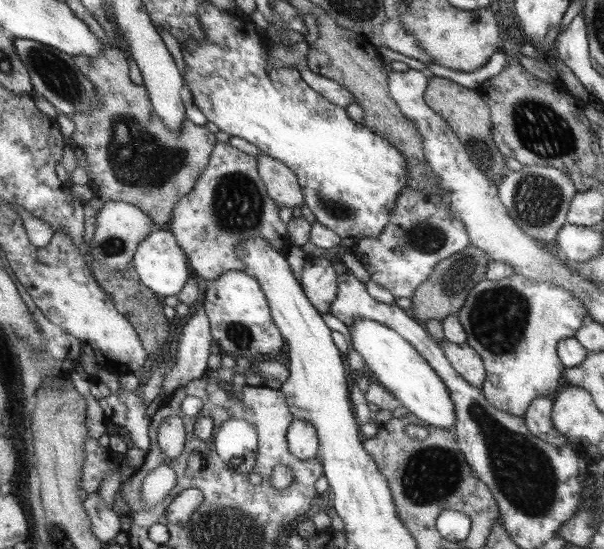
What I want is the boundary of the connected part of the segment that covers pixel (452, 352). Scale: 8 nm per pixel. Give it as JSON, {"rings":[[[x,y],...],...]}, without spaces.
{"rings":[[[444,340],[440,343],[449,362],[455,369],[474,387],[480,387],[484,384],[487,377],[487,368],[484,366],[484,359],[480,353],[473,350],[466,342],[457,344]]]}

